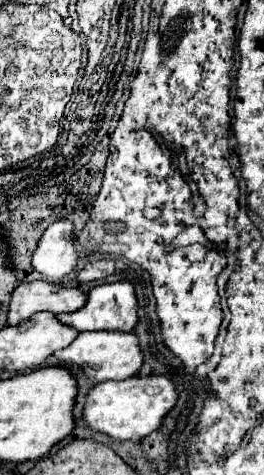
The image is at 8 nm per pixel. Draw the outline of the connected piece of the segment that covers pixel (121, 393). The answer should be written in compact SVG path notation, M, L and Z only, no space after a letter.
M149 375L149 377L131 377L123 381L105 381L95 385L85 403L85 423L101 433L107 433L113 439L143 439L149 433L161 427L163 417L175 407L179 393L175 383L165 375Z

